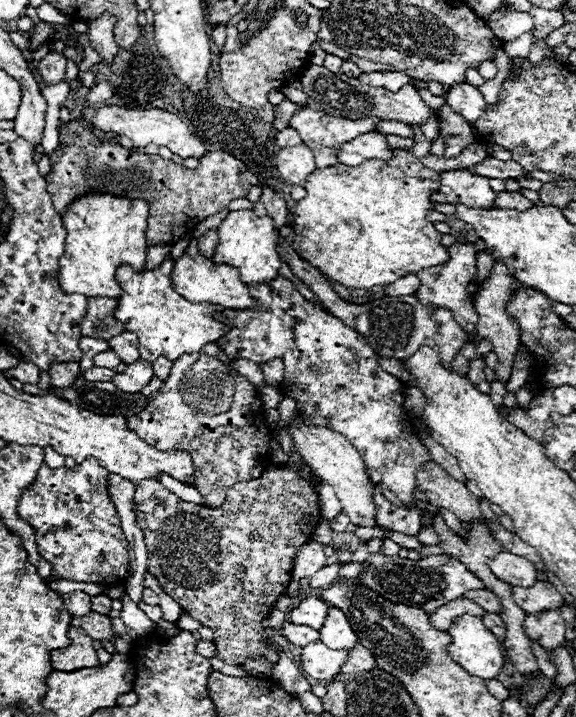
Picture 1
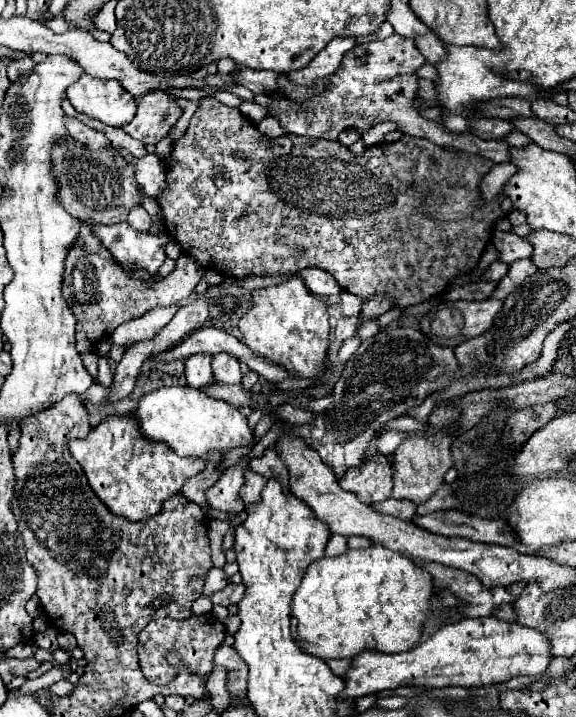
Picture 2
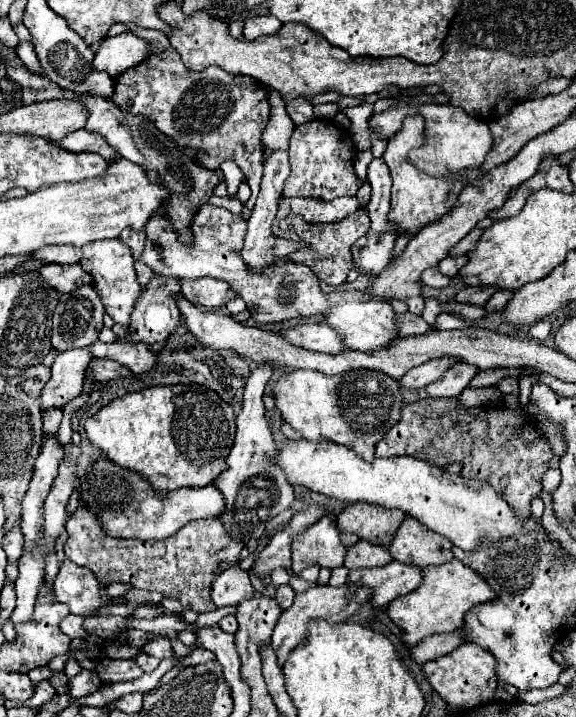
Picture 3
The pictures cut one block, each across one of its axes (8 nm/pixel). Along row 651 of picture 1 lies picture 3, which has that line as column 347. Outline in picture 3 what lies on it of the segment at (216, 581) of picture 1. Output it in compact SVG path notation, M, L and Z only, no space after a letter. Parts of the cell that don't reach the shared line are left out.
M358 208L352 216L340 220L340 222L328 222L328 224L310 224L302 216L298 216L298 214L292 214L290 220L292 220L290 230L294 230L298 234L302 246L296 252L292 252L288 256L288 260L292 260L294 264L310 266L310 270L314 270L314 274L318 274L318 278L322 282L332 284L332 286L340 286L344 282L346 274L350 272L350 264L352 264L350 246L356 240L360 240L368 232L368 228L370 228L368 212L364 208Z

